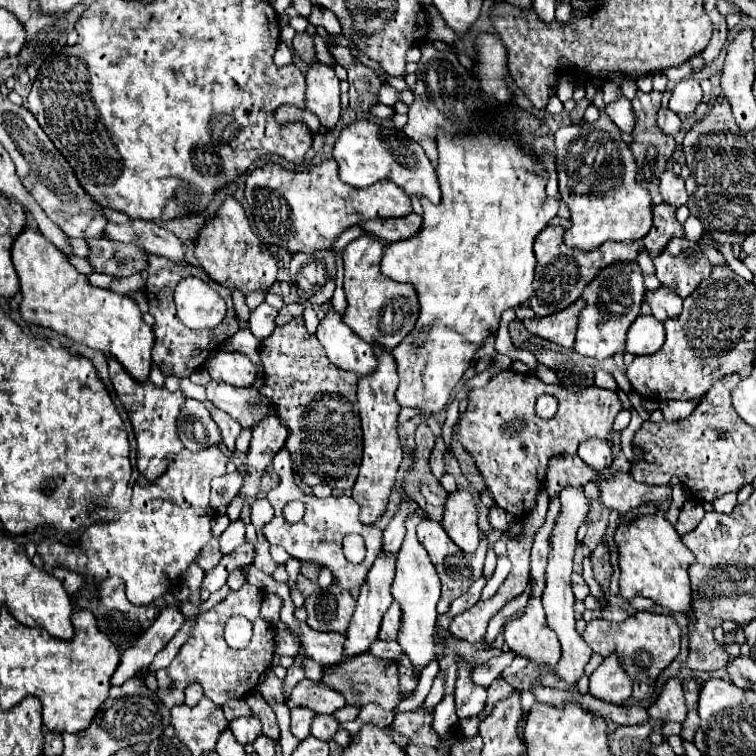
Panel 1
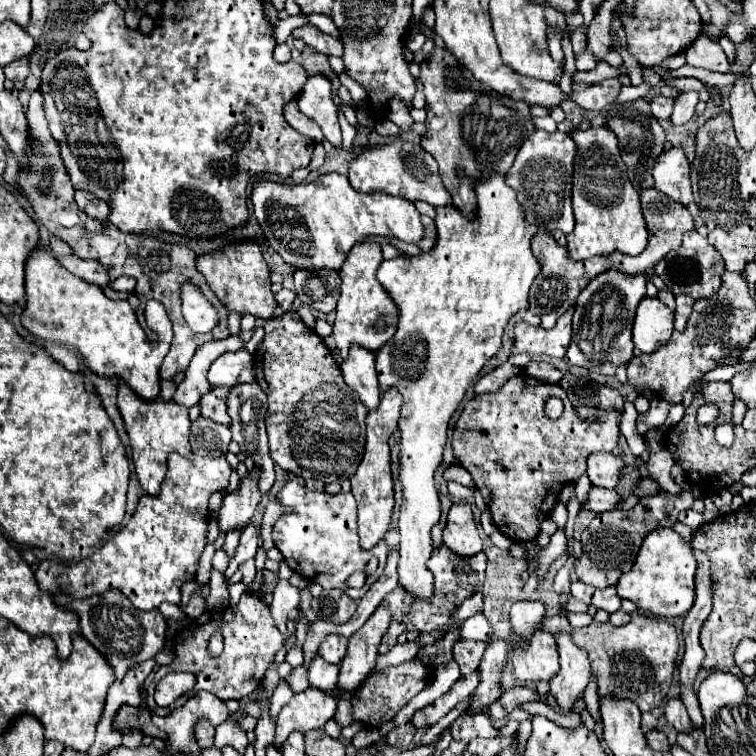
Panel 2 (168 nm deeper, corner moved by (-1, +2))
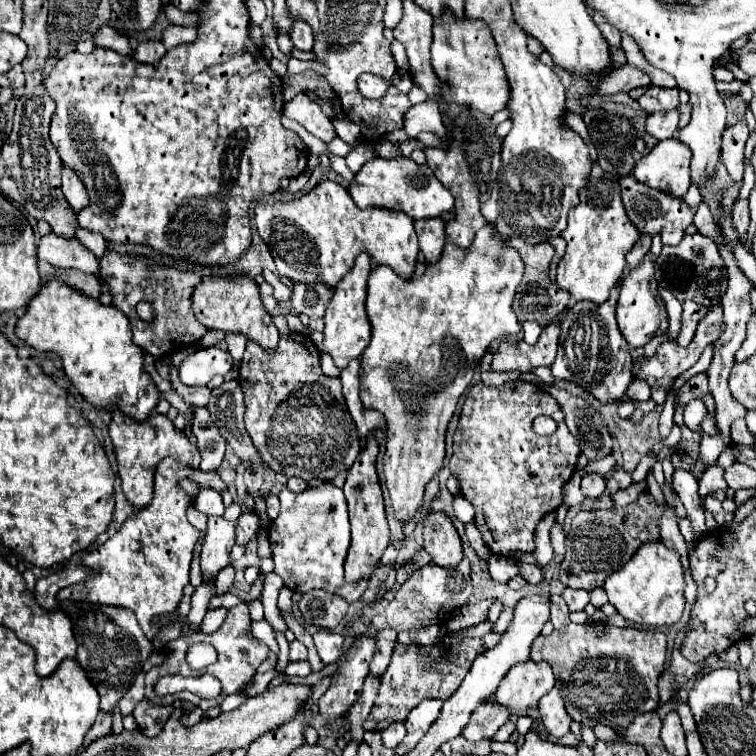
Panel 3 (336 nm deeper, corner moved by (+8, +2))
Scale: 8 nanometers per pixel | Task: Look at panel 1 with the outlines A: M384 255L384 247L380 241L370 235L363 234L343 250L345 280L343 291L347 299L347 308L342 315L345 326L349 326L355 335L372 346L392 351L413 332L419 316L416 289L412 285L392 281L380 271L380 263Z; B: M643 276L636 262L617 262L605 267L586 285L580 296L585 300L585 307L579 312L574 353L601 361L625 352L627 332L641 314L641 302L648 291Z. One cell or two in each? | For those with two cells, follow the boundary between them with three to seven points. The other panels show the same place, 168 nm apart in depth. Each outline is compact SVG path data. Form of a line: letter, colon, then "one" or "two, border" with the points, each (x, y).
A: one
B: one

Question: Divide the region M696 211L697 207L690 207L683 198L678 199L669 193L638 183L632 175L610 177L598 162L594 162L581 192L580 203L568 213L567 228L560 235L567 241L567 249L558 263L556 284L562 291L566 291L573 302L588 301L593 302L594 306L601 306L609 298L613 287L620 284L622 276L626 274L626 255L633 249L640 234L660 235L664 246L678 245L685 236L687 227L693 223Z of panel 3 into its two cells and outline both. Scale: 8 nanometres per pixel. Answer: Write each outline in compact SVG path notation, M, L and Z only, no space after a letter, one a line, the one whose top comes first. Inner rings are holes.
M594 162L580 203L568 213L567 228L560 235L567 241L567 249L558 263L556 284L573 302L588 301L601 306L626 274L626 255L639 236L640 231L626 215L618 178L610 177L598 162Z
M632 175L617 178L626 215L635 224L640 234L660 235L664 246L678 245L685 236L687 227L693 223L693 216L698 211L697 207L690 207L683 198L678 199L669 193L638 183Z

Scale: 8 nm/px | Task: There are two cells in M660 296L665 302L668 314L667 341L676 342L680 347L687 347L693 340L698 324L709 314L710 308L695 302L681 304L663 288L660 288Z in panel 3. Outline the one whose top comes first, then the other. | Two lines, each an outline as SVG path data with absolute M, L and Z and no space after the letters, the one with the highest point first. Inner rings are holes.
M660 288L660 296L665 302L668 314L667 341L677 342L681 332L683 306L677 298L663 288Z
M683 302L682 306L682 326L676 343L680 347L687 347L693 340L698 324L709 314L710 308L695 302Z

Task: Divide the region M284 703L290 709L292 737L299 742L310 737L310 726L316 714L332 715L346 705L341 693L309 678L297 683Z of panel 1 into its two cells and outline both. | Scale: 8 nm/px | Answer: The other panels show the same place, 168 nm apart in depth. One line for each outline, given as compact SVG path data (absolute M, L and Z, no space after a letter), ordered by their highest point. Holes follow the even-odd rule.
M303 678L297 683L284 703L290 710L303 707L317 715L332 715L346 705L341 693L309 678Z
M295 707L290 710L290 730L292 737L297 741L303 741L310 737L310 726L316 713L303 707Z

